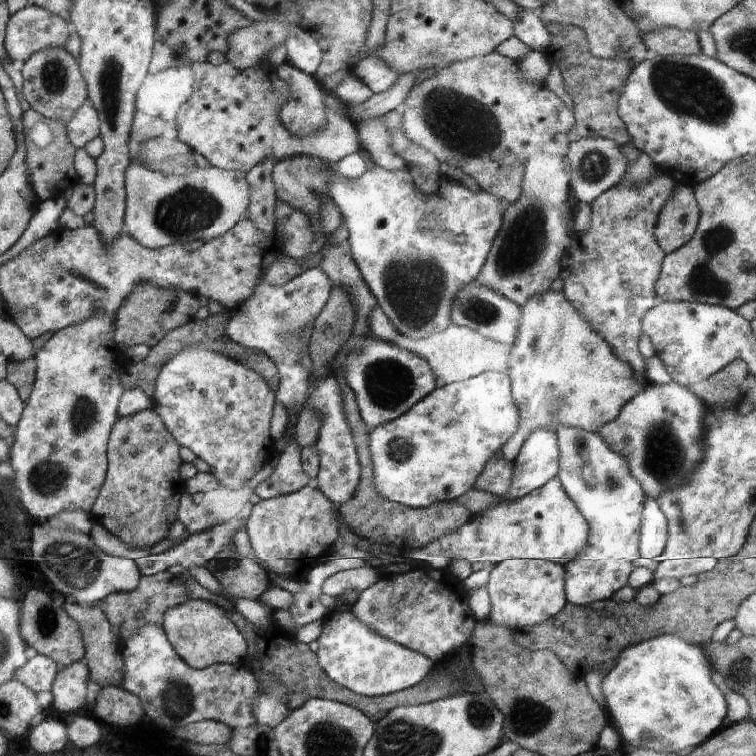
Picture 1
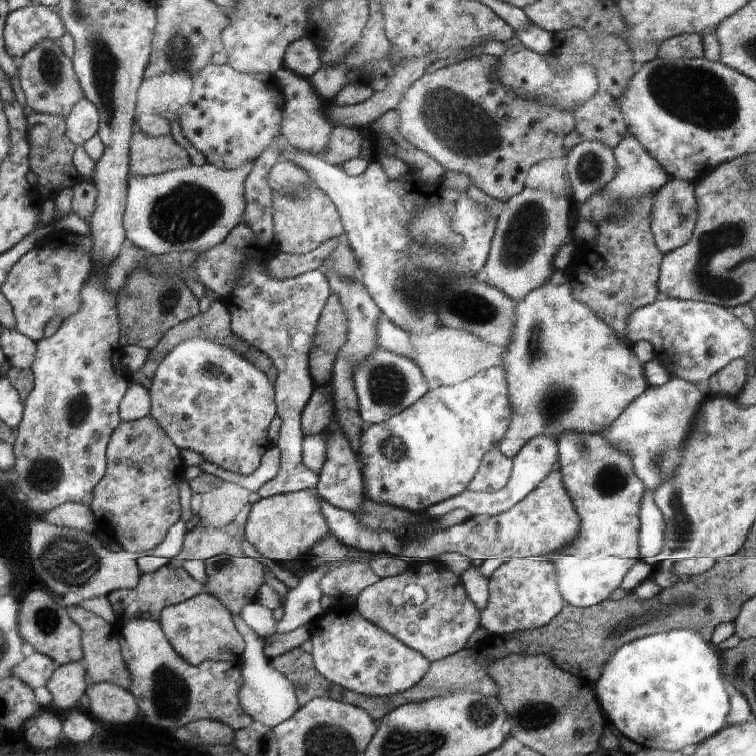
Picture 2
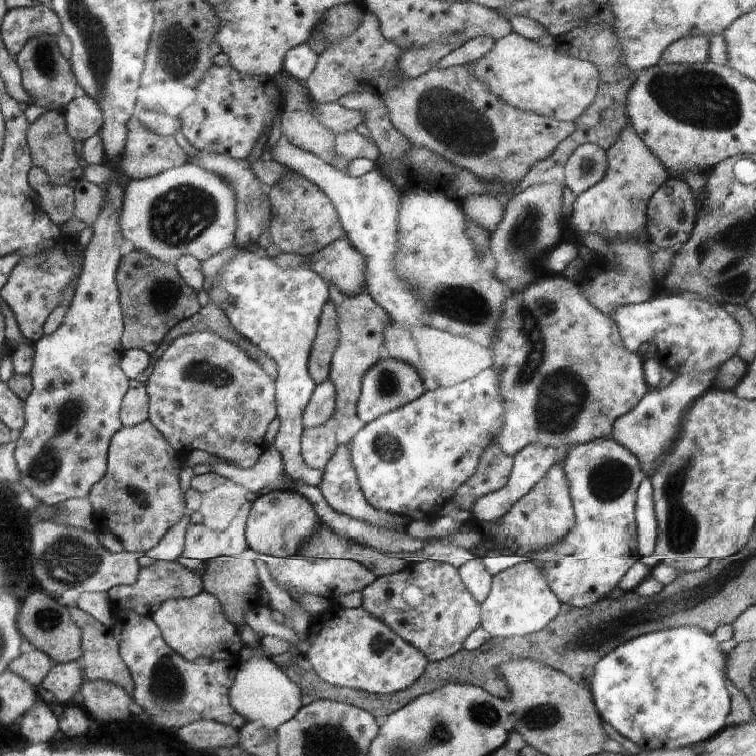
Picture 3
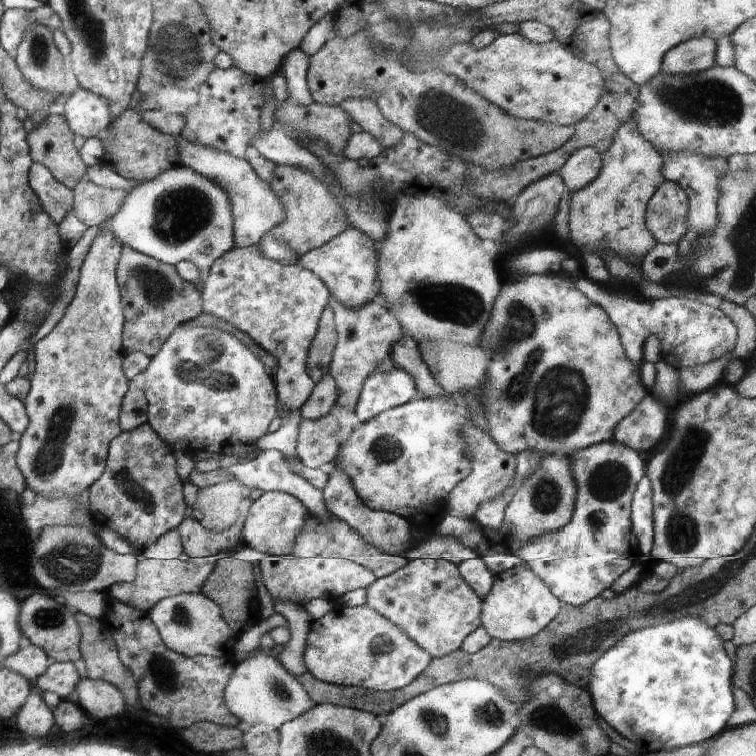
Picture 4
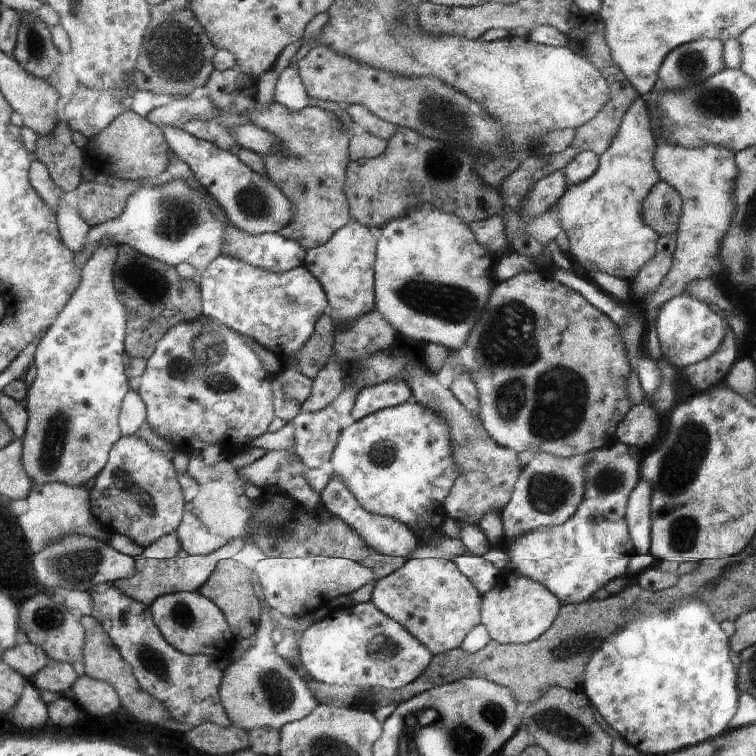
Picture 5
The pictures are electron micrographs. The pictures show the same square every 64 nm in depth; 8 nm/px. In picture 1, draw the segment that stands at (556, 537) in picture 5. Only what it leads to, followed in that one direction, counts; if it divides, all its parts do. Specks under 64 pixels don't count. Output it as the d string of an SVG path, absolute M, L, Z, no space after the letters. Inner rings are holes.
M562 423L555 434L559 446L557 474L566 494L574 501L589 526L585 548L565 566L565 593L568 603L576 606L591 605L596 601L611 599L615 592L627 585L628 577L635 567L634 560L639 557L641 520L647 496L640 488L640 483L630 474L624 459L604 444L599 433Z

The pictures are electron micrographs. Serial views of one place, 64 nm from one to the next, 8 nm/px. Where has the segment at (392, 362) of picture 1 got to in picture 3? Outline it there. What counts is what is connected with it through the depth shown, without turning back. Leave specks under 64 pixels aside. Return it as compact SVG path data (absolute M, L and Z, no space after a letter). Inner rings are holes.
M384 355L378 360L378 364L364 372L357 401L357 416L362 422L369 424L378 416L383 416L409 404L425 392L424 380L418 376L416 369L406 362L400 362L400 360Z

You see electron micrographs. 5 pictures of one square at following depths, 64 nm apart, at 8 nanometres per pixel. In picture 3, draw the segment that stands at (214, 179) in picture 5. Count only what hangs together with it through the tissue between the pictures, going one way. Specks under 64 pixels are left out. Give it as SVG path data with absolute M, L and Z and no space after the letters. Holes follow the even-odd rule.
M197 150L197 155L194 157L186 153L186 164L192 164L193 167L202 168L204 172L216 172L228 180L232 180L232 184L236 186L236 196L238 196L238 204L236 204L236 246L256 247L260 232L263 232L269 226L271 219L272 206L270 205L267 189L264 189L261 183L256 179L256 176L251 170L248 159L234 159L226 154L212 154L212 152L200 152Z

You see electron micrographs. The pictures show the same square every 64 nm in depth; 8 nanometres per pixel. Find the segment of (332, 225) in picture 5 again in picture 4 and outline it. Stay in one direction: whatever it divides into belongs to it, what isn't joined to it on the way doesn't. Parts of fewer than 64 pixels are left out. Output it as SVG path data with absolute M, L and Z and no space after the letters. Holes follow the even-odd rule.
M283 102L280 104L280 108L276 108L274 112L274 122L278 122L283 126L291 137L294 137L296 142L300 143L300 138L304 136L312 136L314 140L322 140L330 146L330 150L344 158L344 150L346 148L346 142L351 136L350 131L350 116L348 113L339 106L324 105L320 103L311 103L306 106L300 106L292 102ZM275 164L276 172L274 178L270 180L270 188L280 196L280 204L284 204L284 222L272 228L272 236L276 240L282 240L288 244L294 252L302 256L327 244L344 232L348 227L344 210L336 202L336 198L330 192L330 186L326 182L320 182L314 178L314 174L306 173L306 170L290 167L288 164Z

